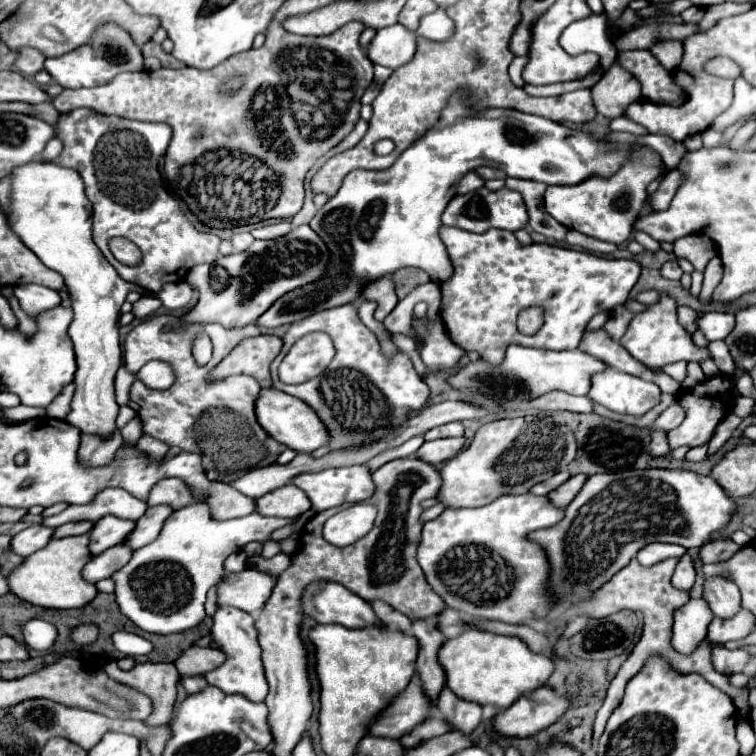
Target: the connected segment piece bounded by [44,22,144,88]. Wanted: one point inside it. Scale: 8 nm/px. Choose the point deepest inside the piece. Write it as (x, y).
(112, 50)

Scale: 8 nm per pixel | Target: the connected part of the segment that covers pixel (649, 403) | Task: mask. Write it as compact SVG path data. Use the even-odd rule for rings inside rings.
M608 368L608 372L602 372L598 376L594 376L592 380L592 388L588 394L594 402L606 406L608 410L614 410L618 414L626 414L626 416L644 416L648 410L652 410L658 402L660 402L660 388L644 378L638 376L630 376L624 372L616 372L612 368Z

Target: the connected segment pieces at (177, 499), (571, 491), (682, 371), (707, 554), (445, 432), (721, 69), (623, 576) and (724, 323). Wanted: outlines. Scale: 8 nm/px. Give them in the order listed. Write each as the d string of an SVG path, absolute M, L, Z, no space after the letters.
M164 478L160 480L152 490L150 490L150 496L148 496L148 506L154 506L154 504L168 504L172 506L174 510L180 510L184 506L190 506L198 502L196 494L192 492L192 488L180 480L180 478Z
M582 474L572 476L572 478L570 478L570 480L566 480L560 488L556 488L554 492L550 492L550 494L548 494L550 502L552 502L556 508L564 508L564 506L566 506L566 504L570 504L570 500L580 492L580 488L584 486L586 478L588 478L588 476L582 476Z
M674 362L662 368L666 374L670 374L676 382L682 382L686 378L686 362Z
M722 538L722 540L712 540L706 546L702 546L700 556L704 564L716 564L716 562L724 562L730 560L742 546L738 546L734 540L730 538Z
M450 422L444 426L436 426L424 434L426 440L436 440L436 438L452 438L452 436L464 436L464 426L460 422Z
M712 58L704 66L706 66L704 70L712 76L720 76L720 78L738 78L740 76L738 64L734 64L732 60L726 60L726 58Z
M669 558L664 560L662 564L656 564L654 568L642 568L636 560L632 560L626 568L622 568L610 582L606 582L602 586L602 592L598 592L598 596L594 596L594 600L586 600L578 606L572 606L562 618L550 622L552 626L566 626L568 620L576 614L586 614L588 618L606 618L610 614L616 614L618 610L640 610L642 616L644 616L644 630L642 630L642 638L640 642L634 646L632 654L628 656L628 660L622 664L622 668L618 670L616 678L612 680L610 688L608 688L608 694L606 694L606 700L602 704L602 708L598 710L598 716L596 716L596 722L594 722L594 740L598 740L598 736L604 732L604 726L606 726L606 720L610 718L610 714L614 712L614 708L620 704L622 696L624 696L624 688L628 684L628 680L632 676L636 676L644 662L650 658L650 656L662 656L668 660L668 664L680 672L680 674L690 674L690 672L696 672L700 676L704 676L710 684L714 684L716 688L724 690L728 696L732 696L734 704L738 710L744 710L744 708L750 708L748 706L748 694L744 688L732 688L728 684L728 676L726 674L720 674L712 668L712 646L703 640L700 646L694 651L694 654L690 656L682 656L678 652L674 652L674 648L670 646L670 636L672 636L672 616L674 616L674 610L678 610L680 606L684 606L688 600L690 600L690 594L686 590L678 590L672 586L670 578L674 573L675 566L678 563L678 558Z
M706 312L698 320L698 328L710 342L724 340L734 330L734 324L736 324L734 314L724 314L724 312Z

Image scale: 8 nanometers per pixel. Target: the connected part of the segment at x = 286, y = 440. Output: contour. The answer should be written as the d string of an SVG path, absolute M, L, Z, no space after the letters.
M268 388L268 390L260 390L254 406L256 406L254 408L256 410L256 420L266 430L266 434L272 436L276 442L288 446L290 450L310 454L316 448L328 444L326 428L322 428L322 422L318 422L312 408L308 408L302 400L298 400L298 398L290 396L290 394L284 394L280 390Z

